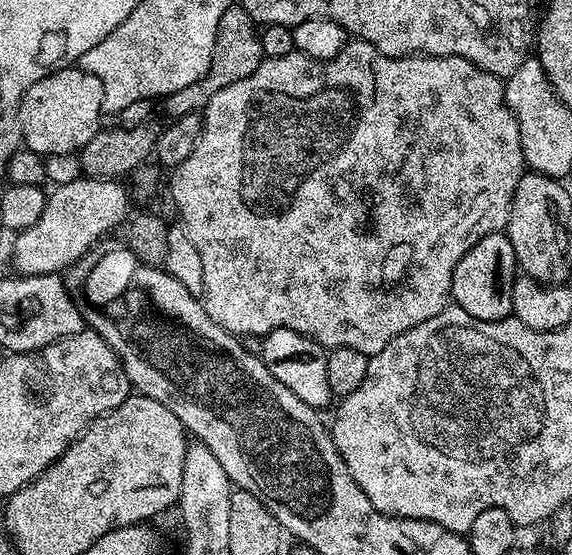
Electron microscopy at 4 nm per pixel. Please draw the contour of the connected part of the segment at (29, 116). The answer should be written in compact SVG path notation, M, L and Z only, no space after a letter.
M78 66L62 68L41 78L41 82L33 82L23 95L18 114L25 147L44 158L53 154L78 153L85 142L99 132L99 119L104 116L101 78Z

